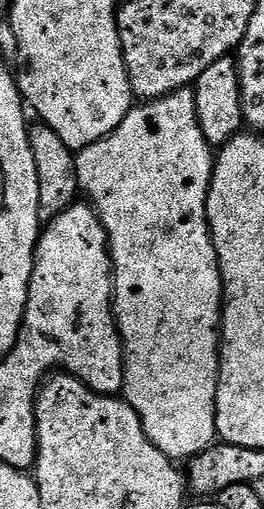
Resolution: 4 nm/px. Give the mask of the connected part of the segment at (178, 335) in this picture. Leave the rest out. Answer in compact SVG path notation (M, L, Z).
M194 88L178 89L164 97L156 97L154 101L132 107L123 122L108 135L89 147L78 150L77 179L82 196L86 198L92 209L98 213L101 223L107 232L107 247L111 251L111 267L115 279L113 308L115 322L123 340L123 391L122 396L137 411L141 419L141 427L145 435L165 456L176 463L186 462L197 454L216 444L215 408L217 407L217 383L219 382L219 338L223 327L223 276L217 259L215 244L211 238L211 228L207 222L207 200L211 176L215 170L216 154L213 147L205 139L201 131L201 123L197 119L197 103Z

